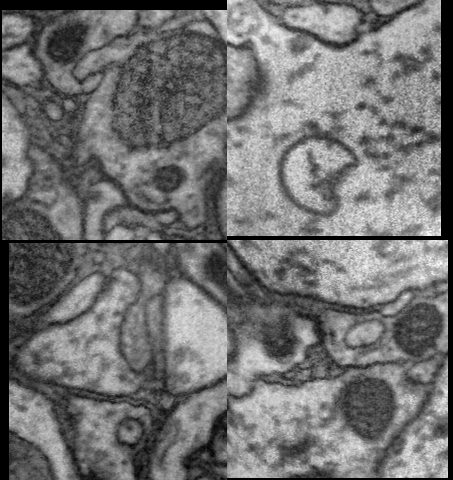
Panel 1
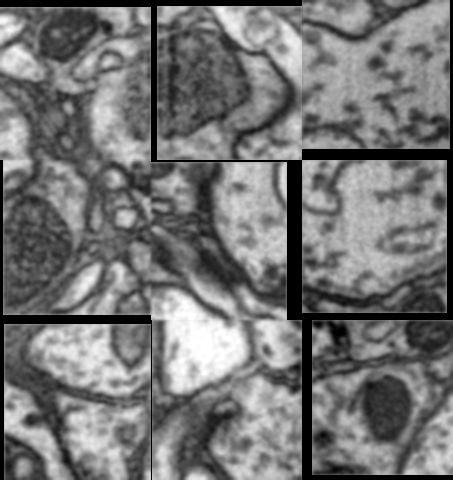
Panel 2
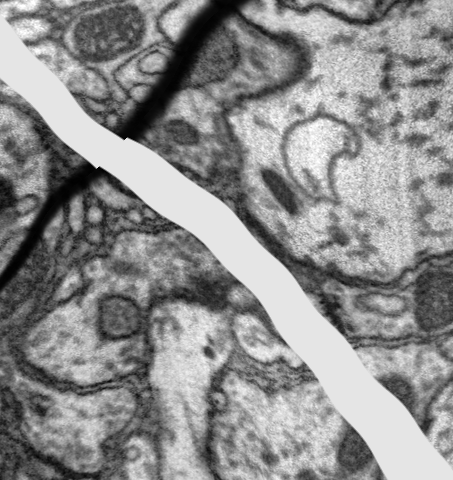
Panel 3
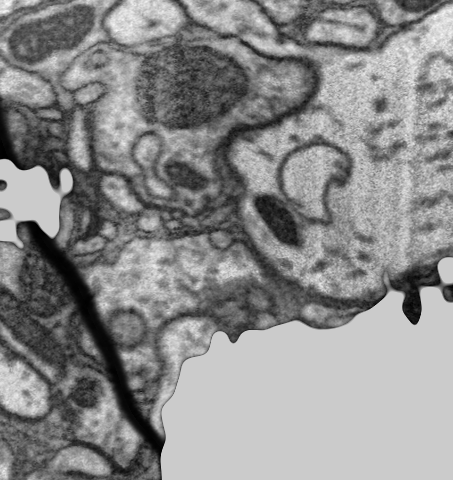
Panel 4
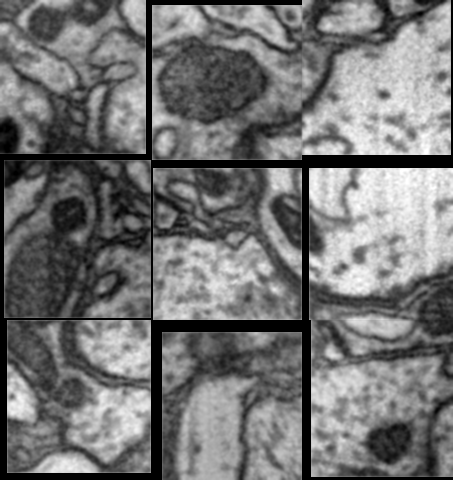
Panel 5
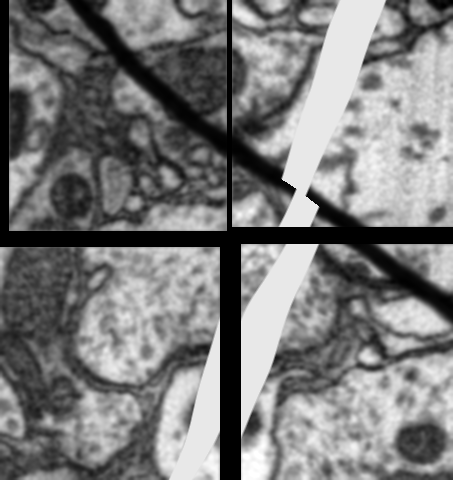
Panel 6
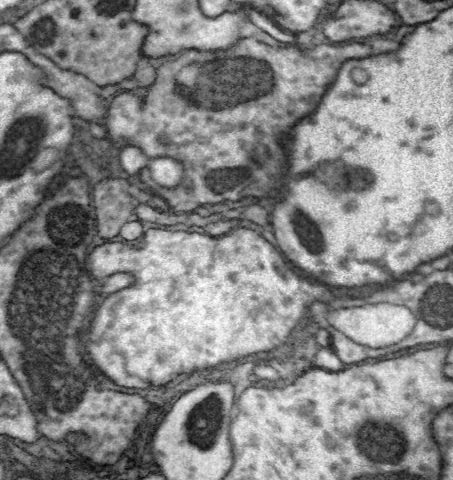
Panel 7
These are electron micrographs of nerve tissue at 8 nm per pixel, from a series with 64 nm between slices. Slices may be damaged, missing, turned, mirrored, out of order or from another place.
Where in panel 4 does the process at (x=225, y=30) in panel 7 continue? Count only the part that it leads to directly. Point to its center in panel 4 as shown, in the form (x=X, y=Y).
(x=146, y=15)

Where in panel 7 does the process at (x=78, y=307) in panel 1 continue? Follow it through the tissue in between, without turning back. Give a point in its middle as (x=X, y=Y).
(x=121, y=281)

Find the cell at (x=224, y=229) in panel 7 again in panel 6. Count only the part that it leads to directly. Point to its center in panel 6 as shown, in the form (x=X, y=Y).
(x=217, y=194)

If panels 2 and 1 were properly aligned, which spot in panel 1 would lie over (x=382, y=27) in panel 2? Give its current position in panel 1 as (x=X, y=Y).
(x=373, y=33)

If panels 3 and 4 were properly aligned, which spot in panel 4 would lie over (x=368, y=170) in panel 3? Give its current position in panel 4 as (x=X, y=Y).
(x=362, y=192)

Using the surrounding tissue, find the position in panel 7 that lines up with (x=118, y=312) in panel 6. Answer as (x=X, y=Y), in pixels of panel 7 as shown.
(x=132, y=318)

